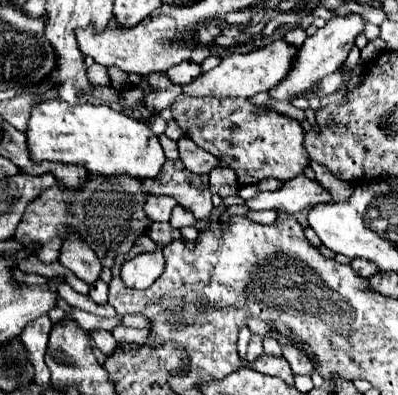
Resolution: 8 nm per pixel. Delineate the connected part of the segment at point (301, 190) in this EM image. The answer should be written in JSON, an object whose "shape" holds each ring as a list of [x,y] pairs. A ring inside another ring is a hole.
{"shape":[[[301,176],[283,182],[279,190],[257,192],[253,198],[247,200],[247,206],[249,210],[277,210],[285,214],[295,214],[329,200],[331,200],[329,192],[323,190],[323,186],[317,180]]]}

